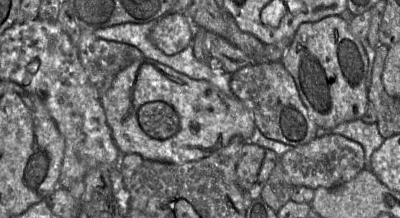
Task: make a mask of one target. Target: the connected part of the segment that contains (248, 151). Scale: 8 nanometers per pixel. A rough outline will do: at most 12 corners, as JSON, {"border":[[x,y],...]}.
{"border":[[245,141],[236,166],[243,191],[255,183],[266,149]]}

